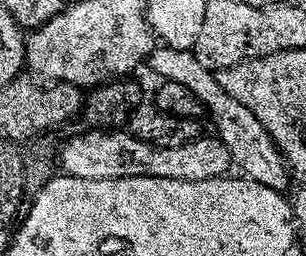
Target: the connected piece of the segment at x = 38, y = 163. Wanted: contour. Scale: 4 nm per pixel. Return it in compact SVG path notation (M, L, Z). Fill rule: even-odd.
M133 78L114 79L102 86L90 89L84 97L82 111L78 118L62 123L56 131L36 136L26 143L22 149L24 166L24 192L26 197L32 198L46 187L46 184L56 177L59 168L59 147L61 140L68 140L75 135L89 130L111 130L126 125L129 115L139 105L144 103L143 90ZM59 137L61 139L59 140Z

